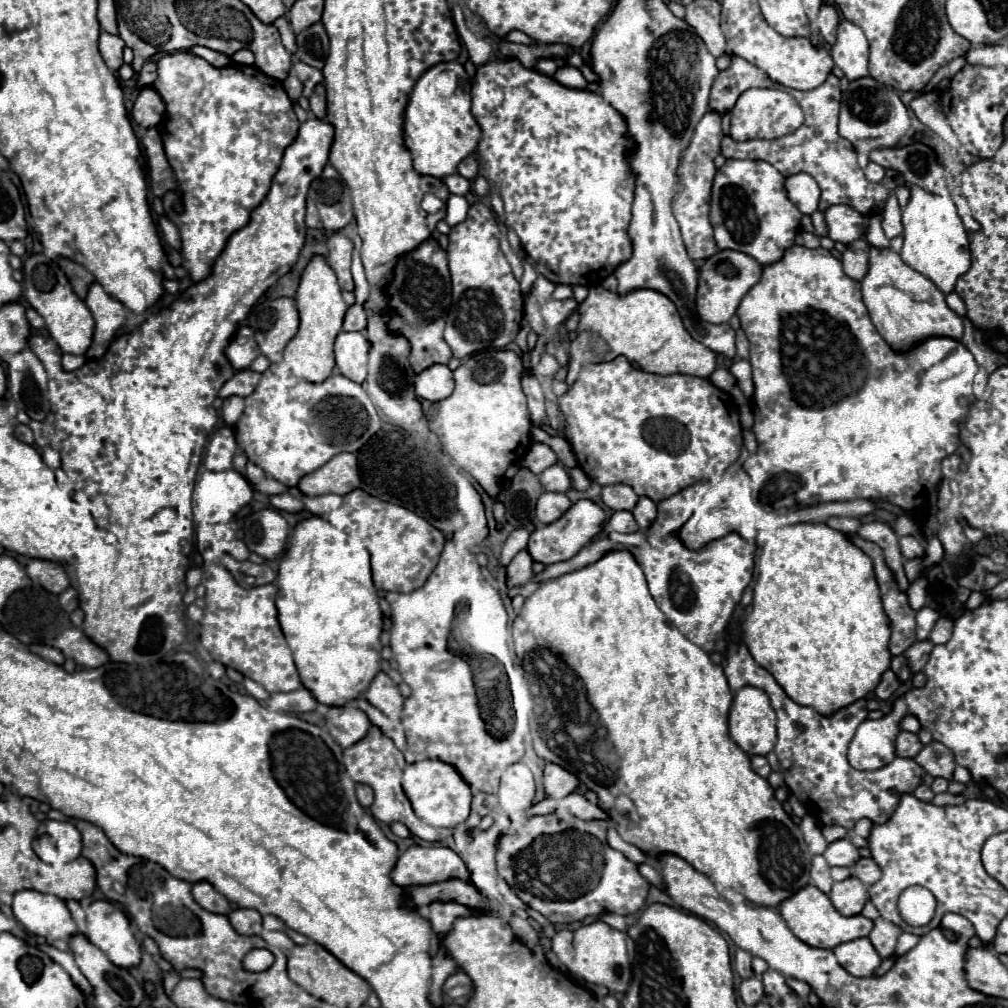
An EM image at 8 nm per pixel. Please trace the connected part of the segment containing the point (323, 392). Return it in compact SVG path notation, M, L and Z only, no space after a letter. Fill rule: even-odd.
M271 363L269 369L261 373L255 393L245 397L243 417L239 417L233 427L237 443L249 453L251 461L259 465L269 477L281 481L287 487L299 485L305 475L325 465L337 453L357 453L379 429L381 417L359 383L353 383L343 375L331 375L321 383L309 383L293 375L291 369L281 363Z

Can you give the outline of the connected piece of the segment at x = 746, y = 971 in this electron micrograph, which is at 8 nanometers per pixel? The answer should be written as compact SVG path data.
M741 949L737 951L737 955L735 955L735 971L737 971L743 979L755 975L753 969L751 969L751 953L741 951Z

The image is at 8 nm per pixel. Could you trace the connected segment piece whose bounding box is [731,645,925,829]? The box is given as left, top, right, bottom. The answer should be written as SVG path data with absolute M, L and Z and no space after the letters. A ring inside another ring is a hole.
M739 647L731 673L737 677L737 689L751 685L763 689L771 705L777 713L777 745L773 751L777 753L780 765L789 768L783 771L783 780L791 794L795 795L815 819L821 819L829 825L843 825L853 829L855 821L867 817L875 825L881 825L891 817L891 809L895 809L899 797L903 793L913 793L921 783L921 775L925 773L913 759L895 757L895 763L889 763L877 771L857 771L847 761L847 745L855 735L859 723L867 719L865 699L859 699L833 715L825 717L817 713L813 707L797 705L787 693L777 685L773 675L755 663L747 647Z

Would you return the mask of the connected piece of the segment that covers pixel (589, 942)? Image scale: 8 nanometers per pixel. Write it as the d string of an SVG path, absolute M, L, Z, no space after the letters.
M595 921L591 925L583 925L575 931L573 937L573 971L585 979L587 983L603 985L609 991L627 991L631 981L631 965L625 947L625 933L611 929L603 921Z

